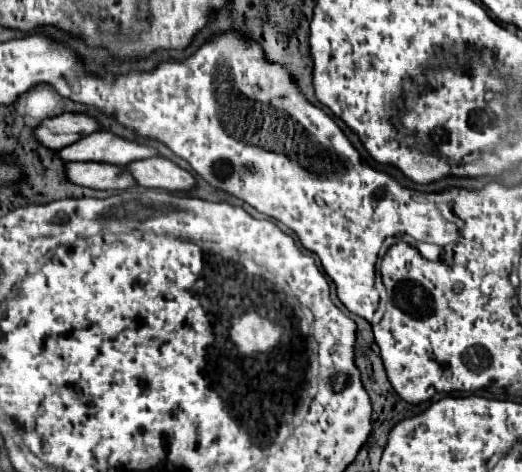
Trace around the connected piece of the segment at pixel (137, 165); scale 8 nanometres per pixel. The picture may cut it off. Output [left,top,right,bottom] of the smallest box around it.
[125,156,195,192]

